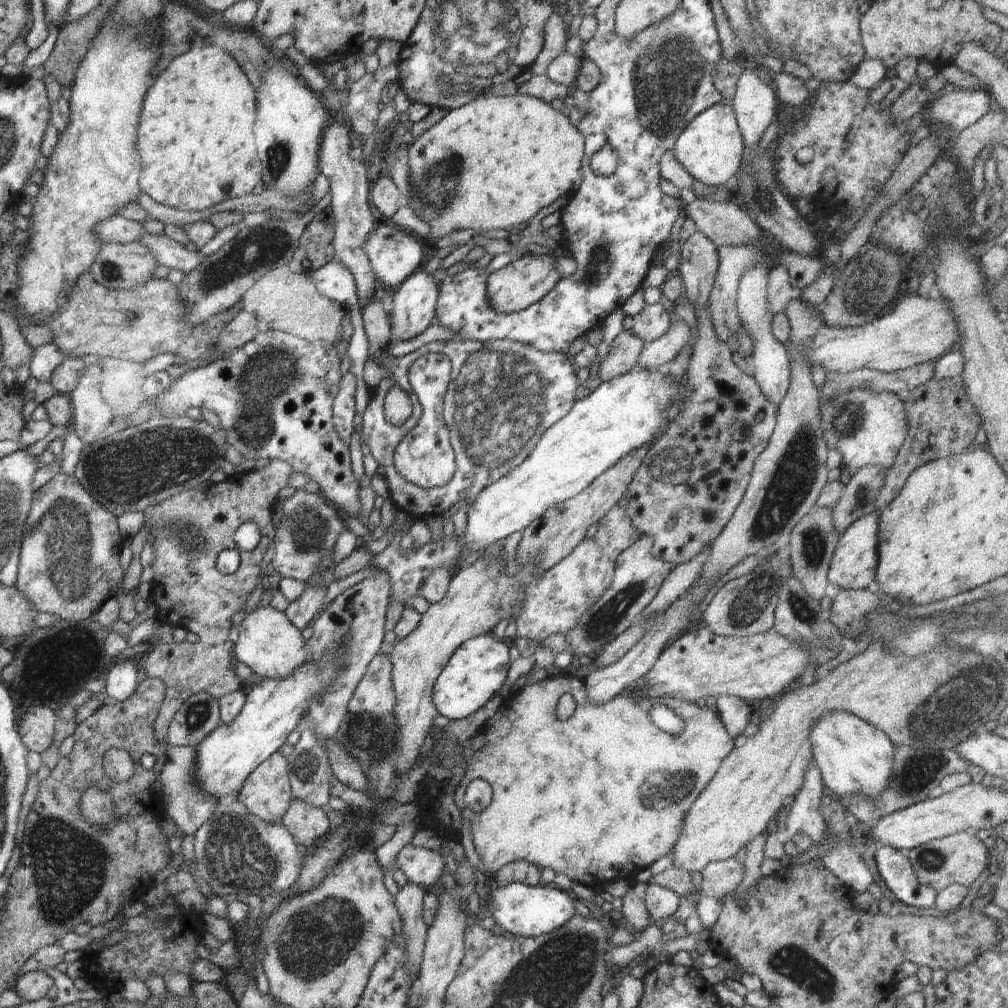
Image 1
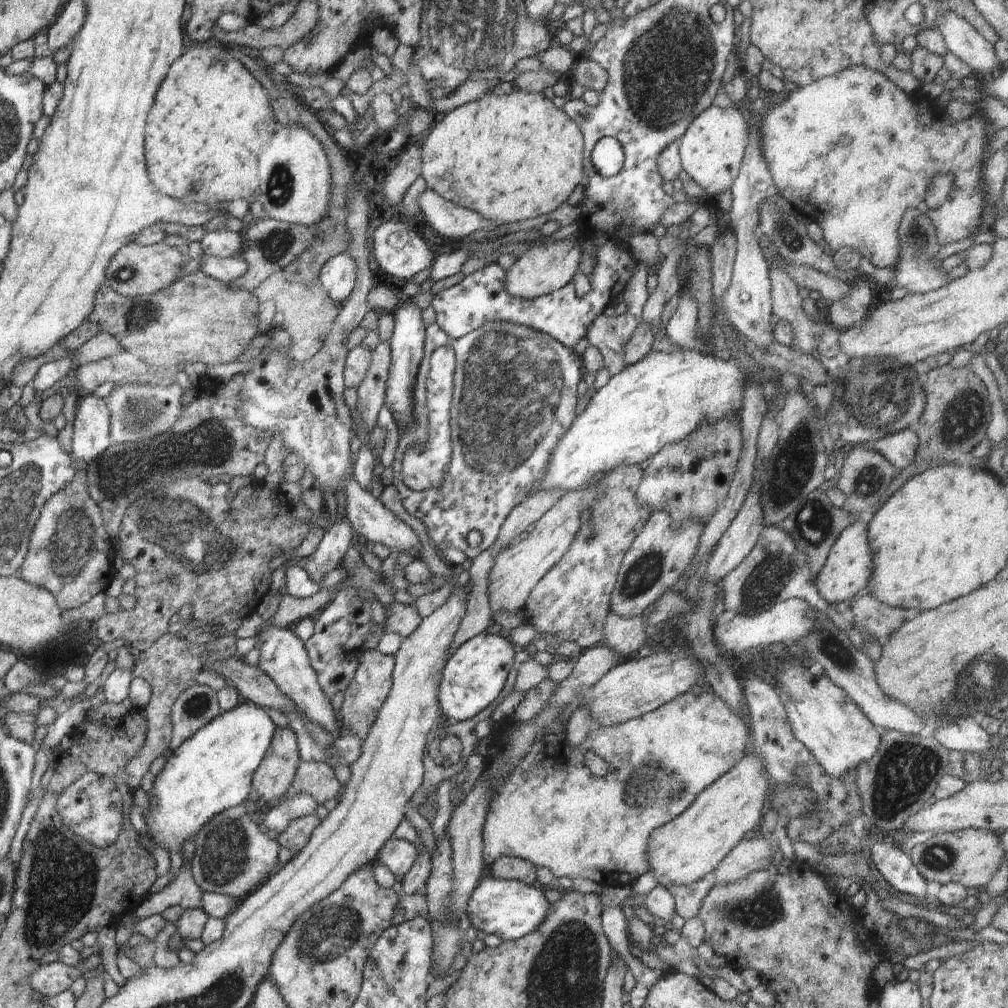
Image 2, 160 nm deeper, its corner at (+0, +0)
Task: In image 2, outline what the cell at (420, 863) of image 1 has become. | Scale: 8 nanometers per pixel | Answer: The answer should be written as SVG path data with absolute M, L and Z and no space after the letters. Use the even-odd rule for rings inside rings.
M391 837L380 850L378 850L377 860L384 864L389 872L394 876L406 876L412 870L414 862L418 856L416 846L406 840L398 840Z

